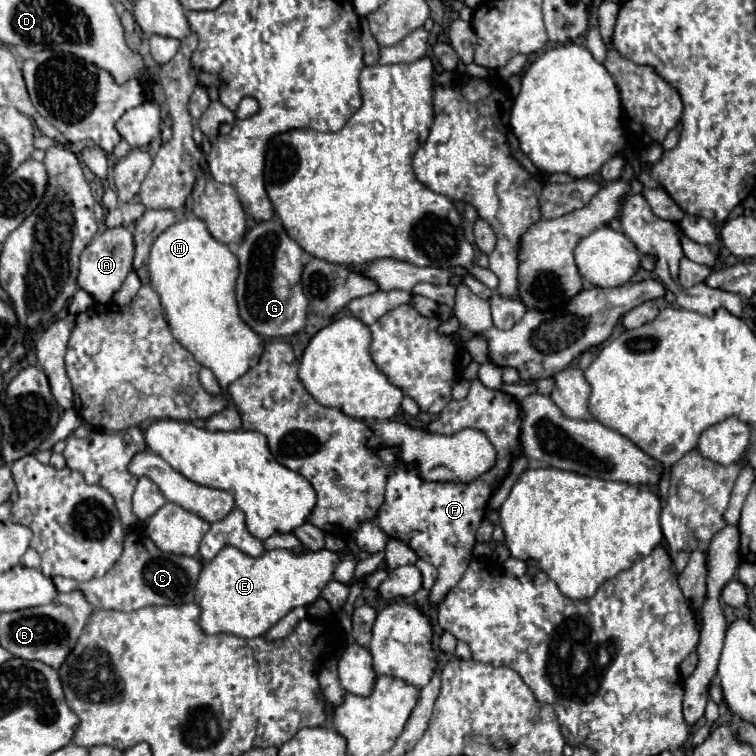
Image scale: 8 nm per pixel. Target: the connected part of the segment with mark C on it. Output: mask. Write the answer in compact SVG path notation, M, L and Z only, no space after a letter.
M126 538L124 552L120 560L102 578L90 582L76 582L62 576L54 578L58 592L80 590L94 608L102 610L124 610L134 612L152 604L186 604L194 600L194 584L202 570L202 562L194 556L178 556L160 552L156 546L144 542L142 538Z

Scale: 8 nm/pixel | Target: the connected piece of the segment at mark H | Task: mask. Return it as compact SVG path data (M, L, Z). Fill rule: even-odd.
M186 216L166 228L152 244L148 270L150 284L160 294L164 316L174 338L198 364L214 372L222 390L258 364L264 342L242 322L236 304L238 258L226 244L210 236L202 220Z

